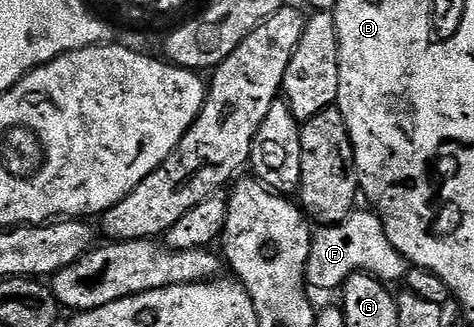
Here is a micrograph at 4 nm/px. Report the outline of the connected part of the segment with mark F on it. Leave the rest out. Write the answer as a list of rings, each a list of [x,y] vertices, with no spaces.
[[[358,207],[344,221],[319,226],[311,234],[305,277],[311,290],[335,292],[353,274],[373,275],[383,283],[392,285],[394,281],[401,282],[409,268],[409,263],[389,241],[387,230],[377,212]]]

